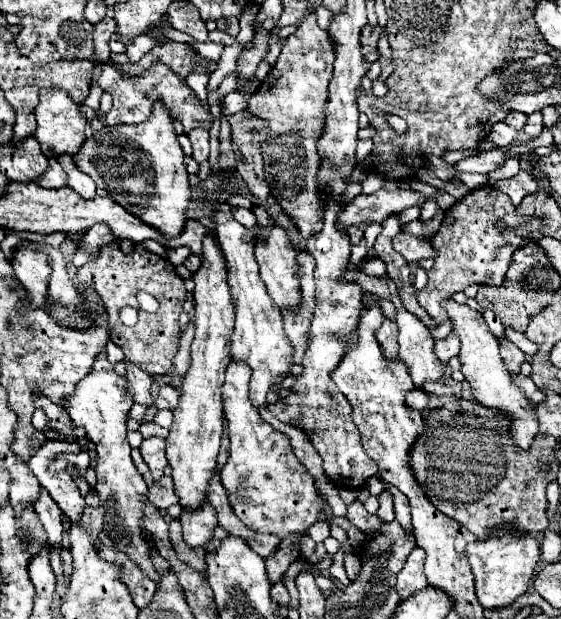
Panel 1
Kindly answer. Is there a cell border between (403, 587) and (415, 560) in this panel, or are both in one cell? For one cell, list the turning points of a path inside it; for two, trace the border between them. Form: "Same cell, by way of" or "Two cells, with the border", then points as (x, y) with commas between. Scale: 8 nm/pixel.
Same cell, by way of (405, 573)

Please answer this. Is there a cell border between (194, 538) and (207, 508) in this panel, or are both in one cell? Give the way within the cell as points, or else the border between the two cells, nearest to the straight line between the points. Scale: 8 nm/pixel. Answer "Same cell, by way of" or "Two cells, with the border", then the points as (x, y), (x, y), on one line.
Same cell, by way of (194, 520)

